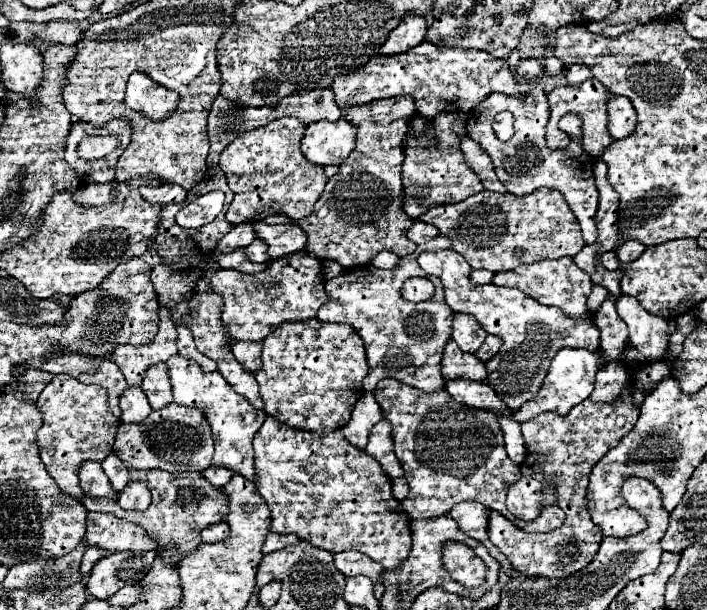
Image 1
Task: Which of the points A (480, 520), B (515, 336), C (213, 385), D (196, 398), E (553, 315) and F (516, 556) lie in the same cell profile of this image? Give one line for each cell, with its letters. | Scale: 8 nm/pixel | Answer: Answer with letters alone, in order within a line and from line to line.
A
B E
C D
F

